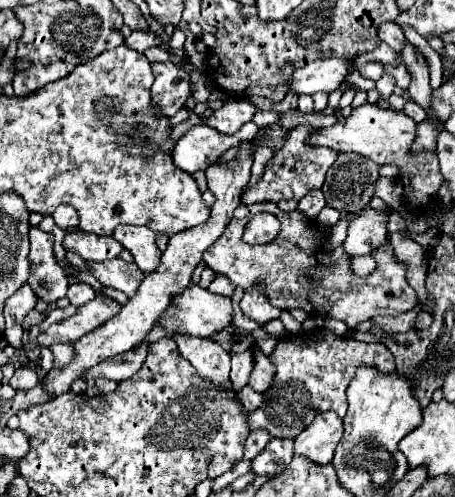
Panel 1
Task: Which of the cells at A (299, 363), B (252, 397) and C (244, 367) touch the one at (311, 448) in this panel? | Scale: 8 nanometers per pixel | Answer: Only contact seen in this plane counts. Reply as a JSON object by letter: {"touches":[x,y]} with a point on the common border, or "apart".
{"A":{"touches":[315,416]},"B":"apart","C":"apart"}

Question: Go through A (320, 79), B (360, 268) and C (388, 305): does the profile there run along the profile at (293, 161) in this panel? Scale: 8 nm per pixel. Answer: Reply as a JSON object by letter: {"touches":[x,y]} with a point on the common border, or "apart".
{"A":"apart","B":"apart","C":{"touches":[258,203]}}

